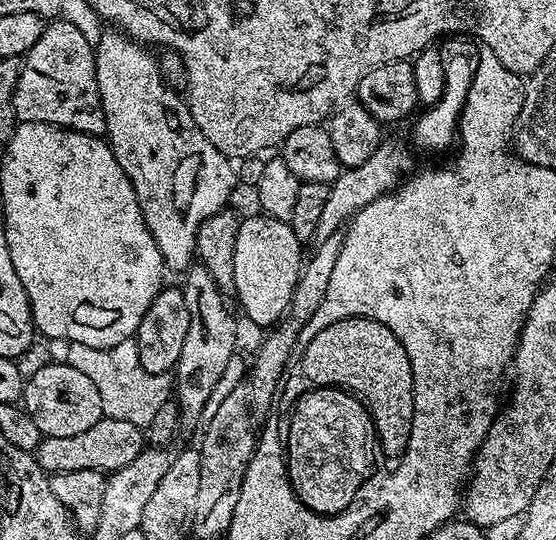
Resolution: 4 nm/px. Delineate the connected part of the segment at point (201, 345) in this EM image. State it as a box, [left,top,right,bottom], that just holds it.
[175,265,237,420]

